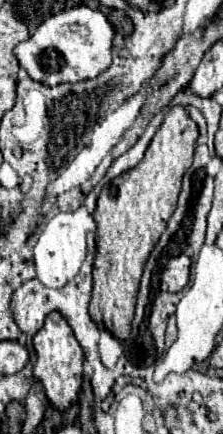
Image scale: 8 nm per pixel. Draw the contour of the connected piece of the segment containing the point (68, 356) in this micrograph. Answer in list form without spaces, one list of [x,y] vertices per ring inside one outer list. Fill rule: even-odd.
[[[53,311],[47,315],[43,327],[35,333],[33,337],[33,347],[37,353],[37,361],[33,367],[33,375],[35,379],[39,379],[45,387],[45,393],[49,397],[49,401],[57,407],[57,409],[67,409],[79,393],[81,387],[81,377],[83,377],[83,349],[79,345],[79,341],[73,335],[73,329],[69,327],[69,323],[65,321],[65,317],[59,311]]]

